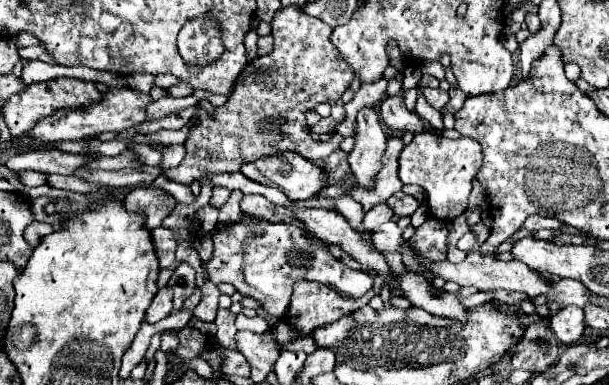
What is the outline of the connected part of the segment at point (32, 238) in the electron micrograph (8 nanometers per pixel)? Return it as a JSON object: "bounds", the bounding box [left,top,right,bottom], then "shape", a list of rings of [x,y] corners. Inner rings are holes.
{"bounds":[25,222,53,246],"shape":[[[31,222],[29,228],[25,228],[25,240],[29,246],[37,246],[39,240],[45,236],[45,234],[50,234],[53,232],[52,226],[50,224],[45,224],[45,222]]]}

